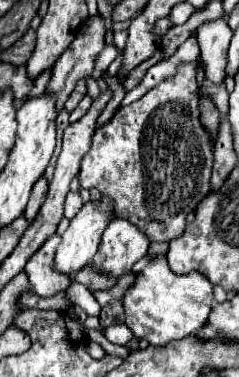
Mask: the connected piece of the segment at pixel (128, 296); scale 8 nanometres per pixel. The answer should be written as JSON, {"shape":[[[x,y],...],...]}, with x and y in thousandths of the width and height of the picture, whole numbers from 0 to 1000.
{"shape":[[[661,674],[628,690],[628,700],[569,727],[561,753],[527,769],[510,790],[527,849],[519,859],[552,875],[561,891],[611,897],[628,912],[703,912],[720,902],[762,902],[812,881],[828,881],[879,838],[895,806],[887,753],[845,727],[778,727],[736,732],[695,700],[695,679]]]}

